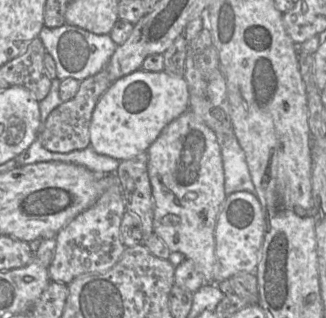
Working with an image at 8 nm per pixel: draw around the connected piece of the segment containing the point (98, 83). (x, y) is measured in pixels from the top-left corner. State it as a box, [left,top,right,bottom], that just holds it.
[39,70,111,153]

